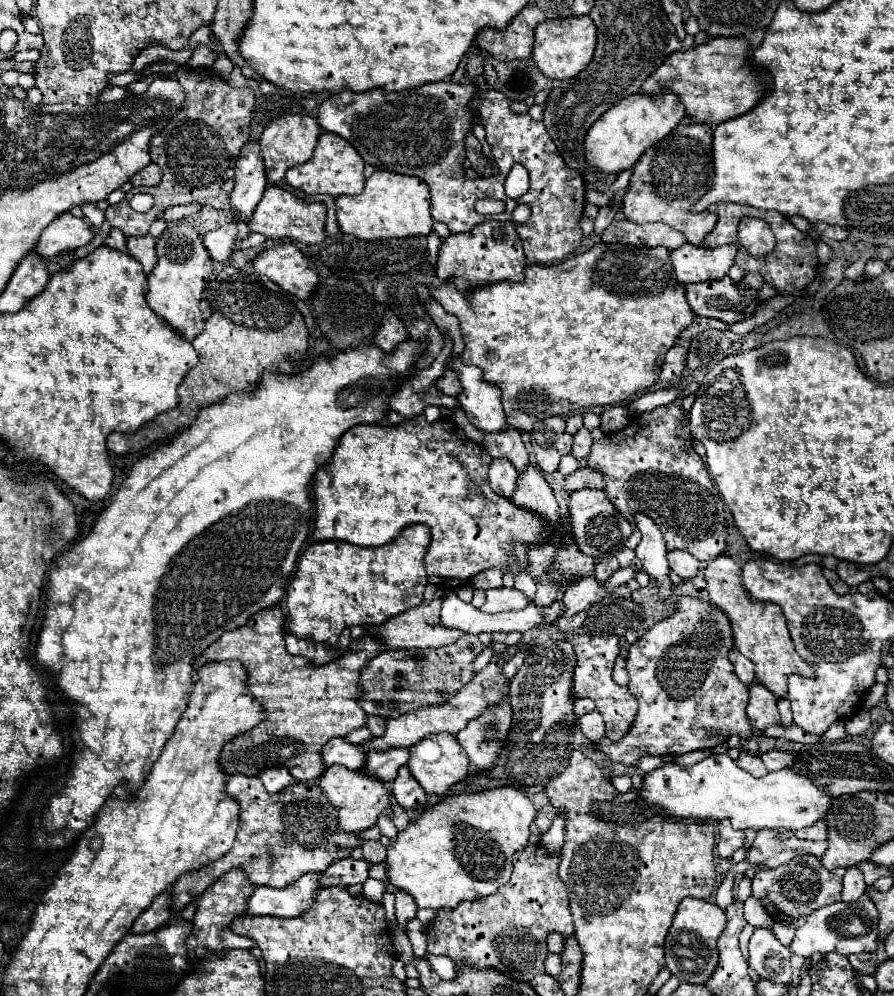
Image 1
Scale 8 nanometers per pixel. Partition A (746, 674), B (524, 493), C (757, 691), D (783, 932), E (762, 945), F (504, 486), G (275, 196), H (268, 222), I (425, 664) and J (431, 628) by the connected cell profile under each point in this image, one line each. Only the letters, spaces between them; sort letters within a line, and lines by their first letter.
A
B
C
D
E
F
G H
I
J

